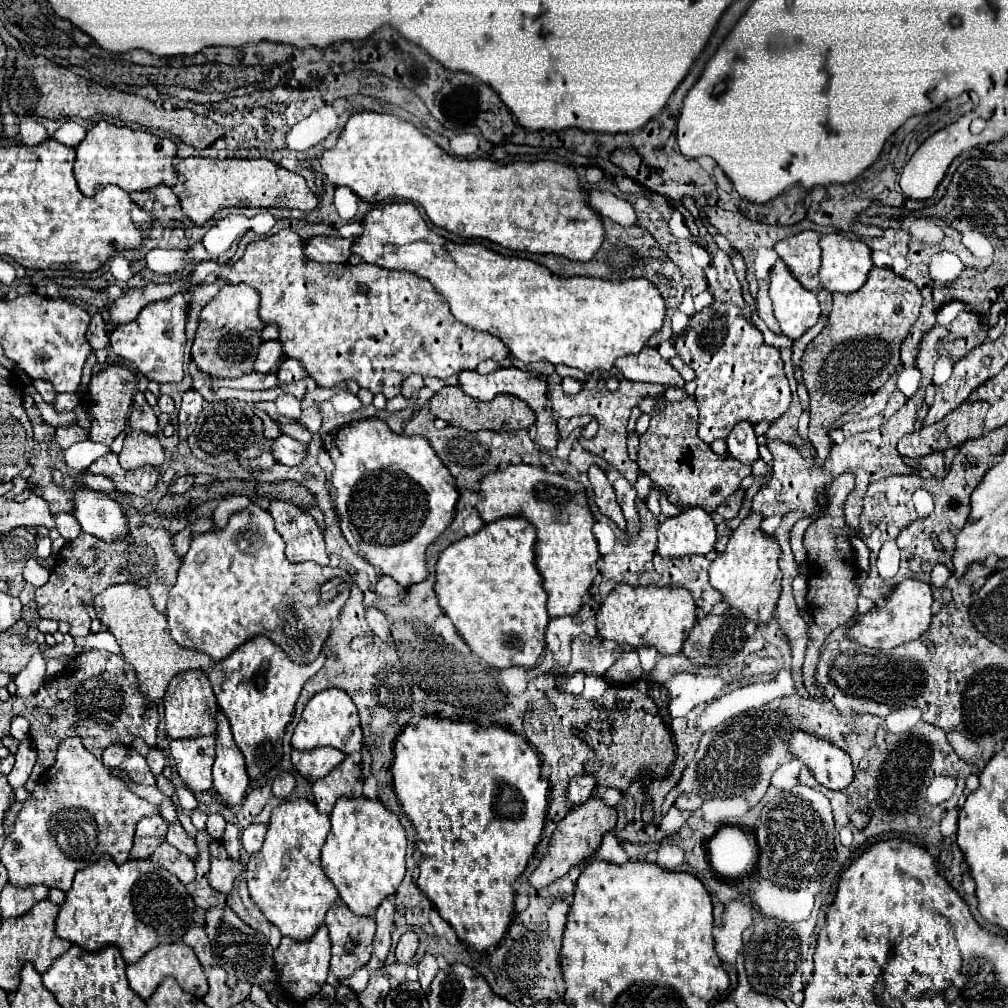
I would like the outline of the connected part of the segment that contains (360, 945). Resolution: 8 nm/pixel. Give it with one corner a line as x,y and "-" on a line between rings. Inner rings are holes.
336,901
332,905
332,909
326,913
326,927
330,929
330,939
332,939
330,973
334,973
338,979
346,979
356,969
360,969
368,963
368,959
372,955
372,939
376,933
376,921
374,921
374,917
354,915
342,901

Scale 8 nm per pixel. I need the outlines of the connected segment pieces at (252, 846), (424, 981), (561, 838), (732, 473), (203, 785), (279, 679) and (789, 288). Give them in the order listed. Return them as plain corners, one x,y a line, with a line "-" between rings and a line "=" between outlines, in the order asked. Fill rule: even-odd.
248,825
242,831
242,845
248,853
256,853
262,843
264,843
264,835
266,835
266,825
=
426,953
422,959
420,959
420,963
418,963
418,981
420,981
420,985
422,985
422,989
424,991
428,991
430,989
430,983
432,983
432,979
436,977
436,973
438,973
438,963
436,963
436,957
434,955
430,955
430,953
=
588,799
586,803
570,809
568,815
558,823
558,827
556,827
552,839
550,839
548,853
544,855
544,859
538,865
538,869
530,877
530,885
536,887
536,889
546,887
552,881
560,879
562,875
566,875
570,867
590,859
594,855
594,851
598,849
602,837
608,831
612,831
614,825
616,825
616,809
608,807
602,799
=
658,395
654,401
658,403
658,409
650,415
650,427
640,437
640,471
650,475
676,507
700,507
706,513
716,511
716,507
722,505
740,487
740,481
752,473
752,467
740,463
728,453
716,455
710,445
698,437
698,409
694,397
686,397
684,401
668,401
=
216,735
178,739
170,743
170,755
176,761
176,769
184,785
202,793
212,787
212,763
216,751
=
258,635
216,663
210,671
208,681
218,707
230,721
234,741
246,759
246,769
252,779
270,771
282,759
284,729
292,719
300,689
325,662
326,655
321,652
312,663
298,665
276,643
=
780,259
770,271
770,299
780,329
790,339
804,335
820,317
816,293
804,289

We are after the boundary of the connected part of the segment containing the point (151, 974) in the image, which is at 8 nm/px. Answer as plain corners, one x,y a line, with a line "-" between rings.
168,943
168,945
158,945
158,947
154,947
154,949
148,951
138,963
128,965
126,975
128,975
130,987
132,987
144,1001
156,991
156,987
160,985
160,981
162,981
164,977
168,977
168,975
172,975
172,977
178,981
178,985
180,985
184,991
192,993
194,997
204,997
204,993
208,991
208,981
206,981
206,975
204,975
204,971
202,971
202,965
200,965
198,957
194,955
194,951
192,951
188,945
184,945
184,943

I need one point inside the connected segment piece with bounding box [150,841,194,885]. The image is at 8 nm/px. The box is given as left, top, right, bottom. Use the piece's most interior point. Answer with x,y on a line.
170,858

